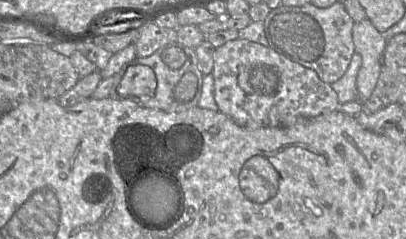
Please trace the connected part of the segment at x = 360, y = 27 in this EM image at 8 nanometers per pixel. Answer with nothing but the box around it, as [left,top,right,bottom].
[352,18,387,104]

